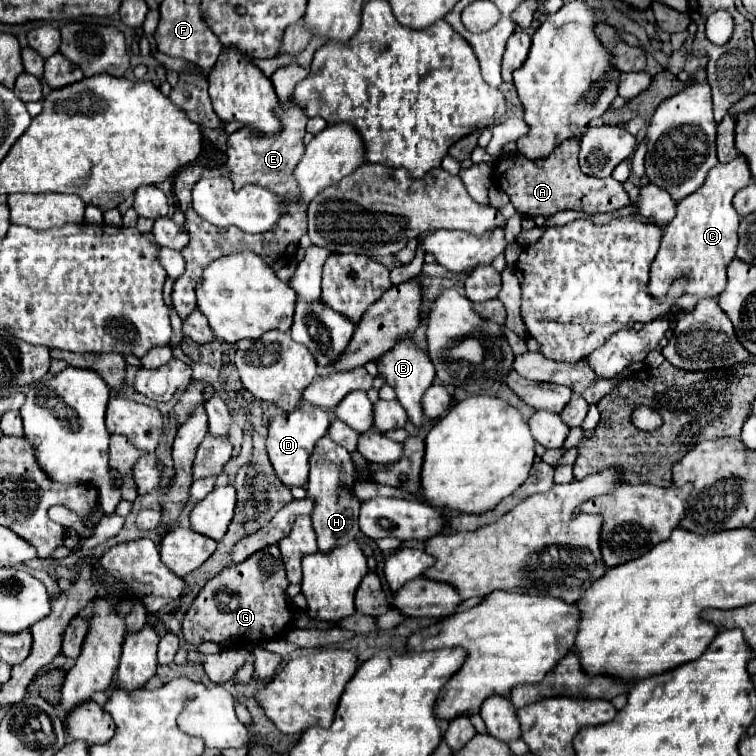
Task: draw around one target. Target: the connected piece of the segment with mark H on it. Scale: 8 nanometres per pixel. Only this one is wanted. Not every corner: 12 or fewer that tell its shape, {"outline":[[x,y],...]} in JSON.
{"outline":[[328,435],[310,457],[320,553],[354,541],[360,501],[350,453]]}

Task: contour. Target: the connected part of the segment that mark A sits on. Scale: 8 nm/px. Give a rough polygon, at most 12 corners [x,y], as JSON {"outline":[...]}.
{"outline":[[580,139],[538,161],[500,159],[494,183],[520,215],[610,213],[622,183],[578,167]]}

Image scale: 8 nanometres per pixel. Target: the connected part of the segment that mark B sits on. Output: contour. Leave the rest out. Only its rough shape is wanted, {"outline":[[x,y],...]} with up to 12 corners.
{"outline":[[410,337],[378,361],[414,425],[424,423],[422,395],[434,365]]}

